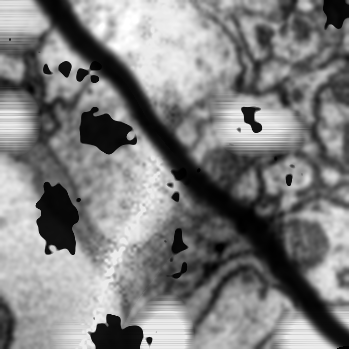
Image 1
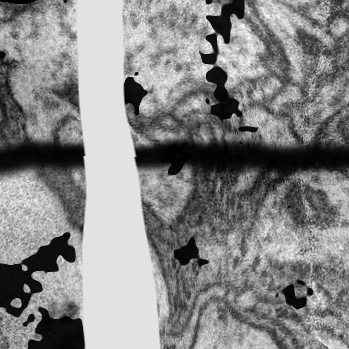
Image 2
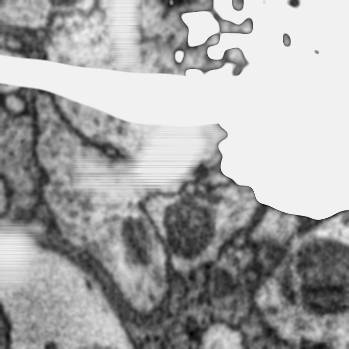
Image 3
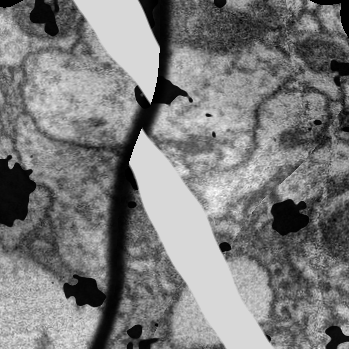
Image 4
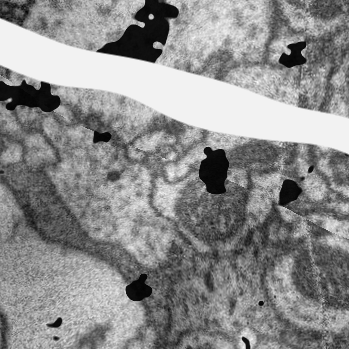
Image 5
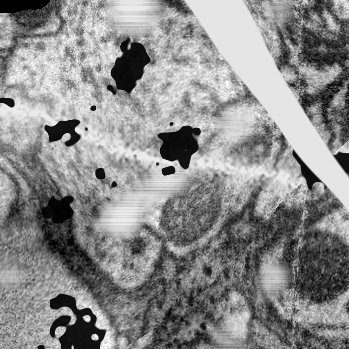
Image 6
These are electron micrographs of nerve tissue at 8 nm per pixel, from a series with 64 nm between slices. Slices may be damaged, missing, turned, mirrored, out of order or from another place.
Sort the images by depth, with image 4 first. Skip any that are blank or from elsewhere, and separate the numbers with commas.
4, 3, 6, 5, 1, 2

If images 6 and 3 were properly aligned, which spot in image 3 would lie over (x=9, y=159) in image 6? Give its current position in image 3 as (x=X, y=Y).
(x=3, y=175)

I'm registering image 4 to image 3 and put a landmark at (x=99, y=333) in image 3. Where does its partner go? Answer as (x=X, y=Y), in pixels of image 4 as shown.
(x=81, y=334)

